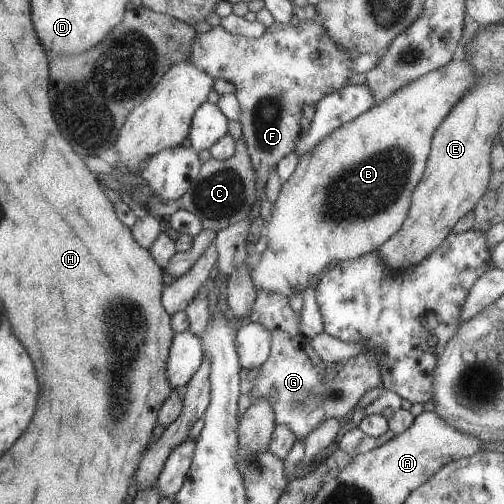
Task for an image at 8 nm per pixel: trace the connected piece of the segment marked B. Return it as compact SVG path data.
M456 55L441 68L404 84L384 101L334 128L311 150L303 153L293 174L281 182L277 198L270 206L270 220L264 231L266 248L260 254L259 262L249 270L256 290L265 289L288 297L302 292L311 276L321 275L334 263L377 251L401 226L407 214L411 193L421 180L426 165L433 131L457 99L475 83L472 66Z

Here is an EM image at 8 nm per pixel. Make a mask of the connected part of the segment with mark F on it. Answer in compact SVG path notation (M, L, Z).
M317 18L299 21L297 26L273 21L261 36L255 38L229 34L220 25L194 38L191 54L194 65L213 80L223 78L235 88L234 94L240 106L241 140L255 173L256 197L247 216L218 230L212 242L217 251L217 272L223 282L247 258L247 230L253 219L259 216L259 199L269 170L294 150L300 136L302 106L313 106L327 93L343 87L347 79L354 75L349 66L357 55L357 51L338 47Z

